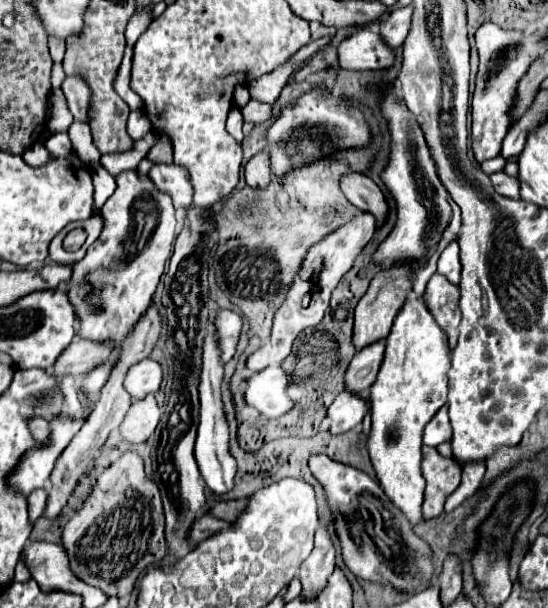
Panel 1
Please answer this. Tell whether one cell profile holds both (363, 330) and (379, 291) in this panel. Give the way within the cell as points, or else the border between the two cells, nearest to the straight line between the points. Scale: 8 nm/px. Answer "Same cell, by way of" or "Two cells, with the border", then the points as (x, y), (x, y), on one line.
Same cell, by way of (362, 328), (377, 304)

